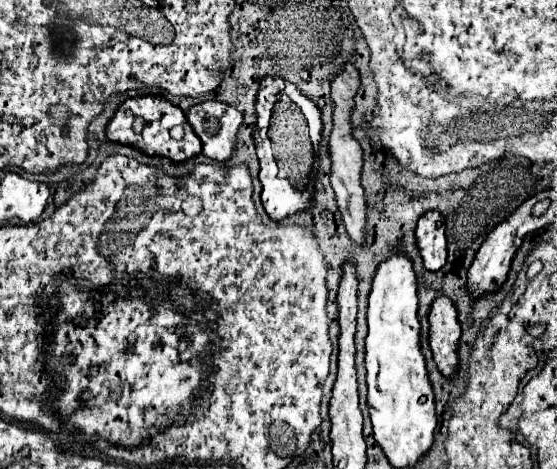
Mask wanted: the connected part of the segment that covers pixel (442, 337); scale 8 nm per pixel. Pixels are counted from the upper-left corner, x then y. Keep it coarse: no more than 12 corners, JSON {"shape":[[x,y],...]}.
{"shape":[[454,302],[430,308],[430,348],[444,376],[458,368],[460,322]]}

